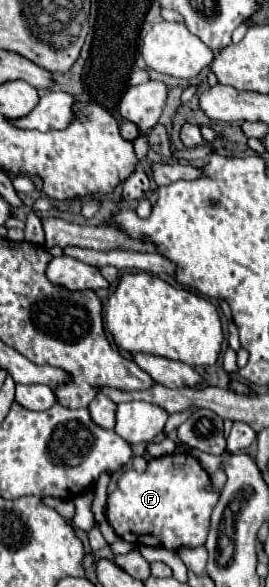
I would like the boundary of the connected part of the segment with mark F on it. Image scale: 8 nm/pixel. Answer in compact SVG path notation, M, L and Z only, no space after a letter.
M172 453L148 459L144 473L126 469L118 477L118 487L106 499L106 519L116 535L136 547L164 547L178 551L180 547L196 549L206 543L210 515L220 493L214 491L210 475L190 453Z

